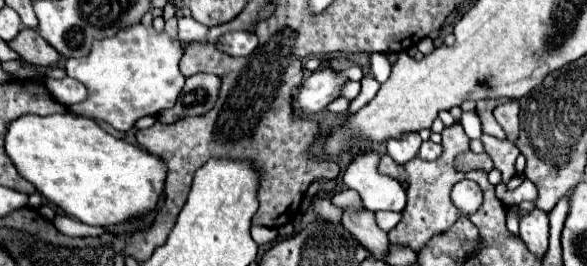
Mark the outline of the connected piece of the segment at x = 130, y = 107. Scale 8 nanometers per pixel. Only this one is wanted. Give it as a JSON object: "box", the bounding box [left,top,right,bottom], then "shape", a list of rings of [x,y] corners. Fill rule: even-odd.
{"box":[66,16,208,139],"shape":[[[192,16],[180,18],[178,40],[170,40],[166,32],[156,32],[154,28],[144,28],[142,24],[138,24],[120,30],[118,36],[114,38],[96,42],[86,58],[68,58],[66,60],[68,76],[80,80],[90,92],[90,96],[84,102],[74,104],[72,110],[80,116],[106,120],[106,124],[102,122],[98,124],[115,138],[123,139],[122,132],[130,130],[138,118],[154,116],[160,110],[174,106],[184,86],[184,76],[178,70],[184,46],[194,40],[206,42],[208,40],[206,32],[208,28],[196,22]]]}

